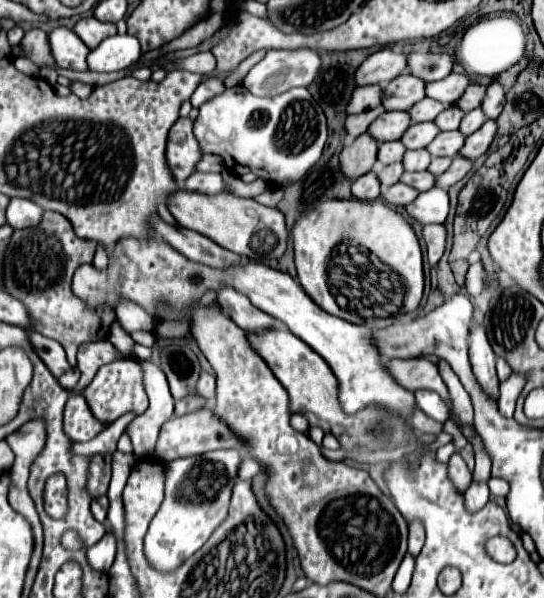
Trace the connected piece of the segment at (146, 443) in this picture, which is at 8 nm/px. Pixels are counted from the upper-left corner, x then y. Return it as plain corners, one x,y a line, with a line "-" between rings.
139,361
145,371
145,391
149,395
149,409
131,421
127,433
133,443
133,453
145,457
153,451
162,425
173,415
173,397
167,387
163,371
147,361

